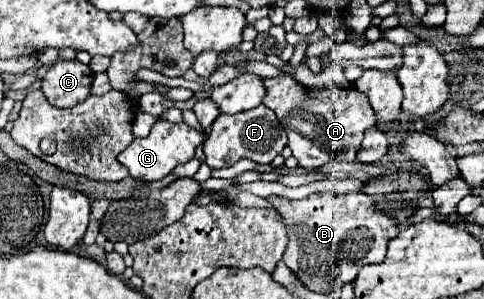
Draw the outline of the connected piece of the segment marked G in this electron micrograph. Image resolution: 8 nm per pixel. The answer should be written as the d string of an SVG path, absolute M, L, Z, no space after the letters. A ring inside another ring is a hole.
M157 120L147 138L135 138L121 154L119 162L129 170L129 176L141 182L153 182L165 178L175 166L189 162L195 156L195 148L205 140L203 132L189 128L187 124L169 124L167 120Z

